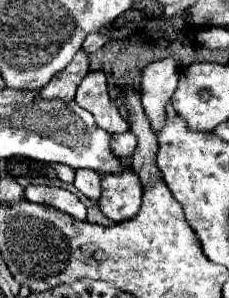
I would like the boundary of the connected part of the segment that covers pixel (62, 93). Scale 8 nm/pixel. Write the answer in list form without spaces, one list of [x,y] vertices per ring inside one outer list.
[[[80,50],[72,62],[60,70],[42,90],[40,90],[40,98],[42,100],[62,100],[62,102],[70,102],[74,100],[74,92],[78,88],[78,84],[82,82],[82,78],[88,74],[88,56],[84,54],[84,50]]]

